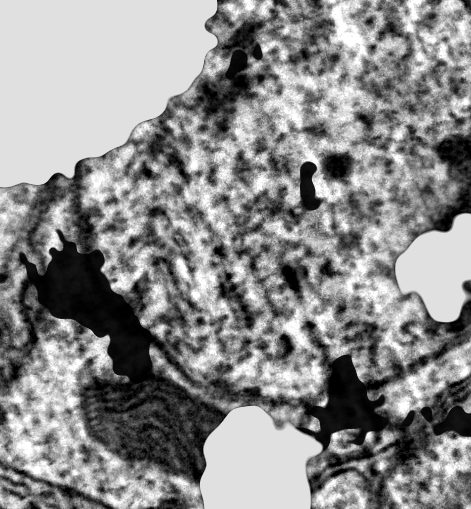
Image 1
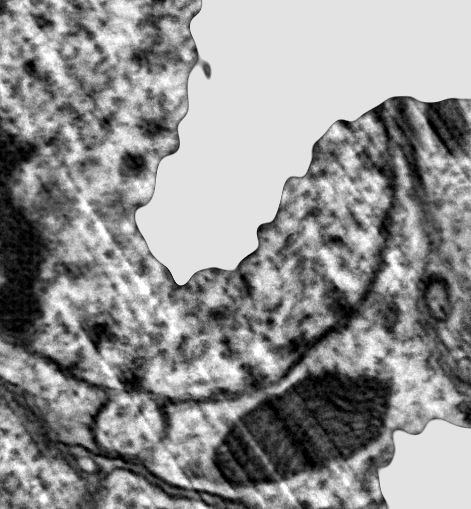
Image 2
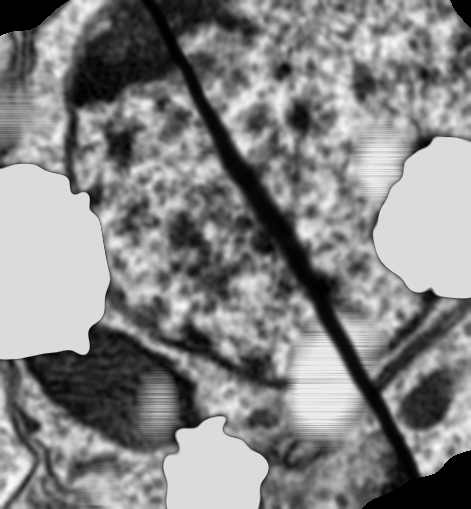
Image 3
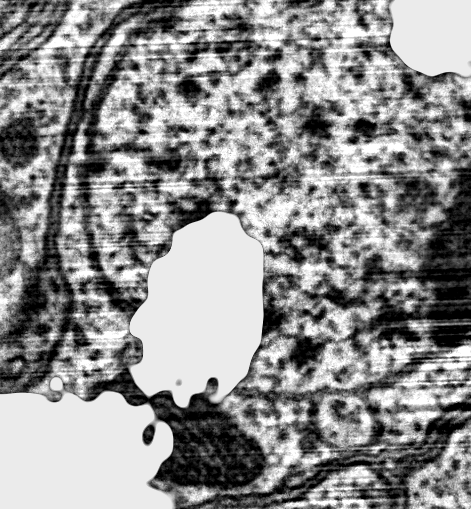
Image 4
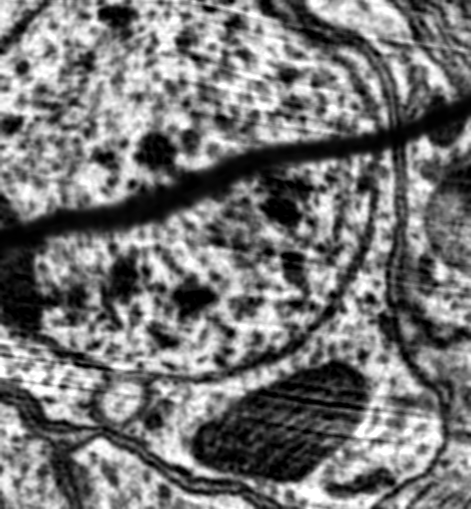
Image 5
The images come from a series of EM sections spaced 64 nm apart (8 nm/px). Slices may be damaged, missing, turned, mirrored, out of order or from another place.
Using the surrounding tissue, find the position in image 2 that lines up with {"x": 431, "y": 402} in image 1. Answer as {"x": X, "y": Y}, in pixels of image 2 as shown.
{"x": 39, "y": 402}

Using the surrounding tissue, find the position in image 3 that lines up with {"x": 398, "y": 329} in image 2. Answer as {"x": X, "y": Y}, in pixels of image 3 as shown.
{"x": 258, "y": 427}

